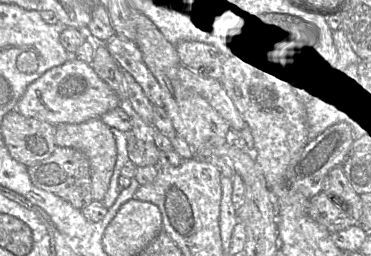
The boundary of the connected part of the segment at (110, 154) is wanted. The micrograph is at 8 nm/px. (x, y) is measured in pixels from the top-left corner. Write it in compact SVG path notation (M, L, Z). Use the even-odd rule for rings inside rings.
M101 118L90 119L79 124L61 123L56 125L56 146L72 147L81 151L90 163L93 200L102 201L109 187L117 159L117 145L111 128Z

